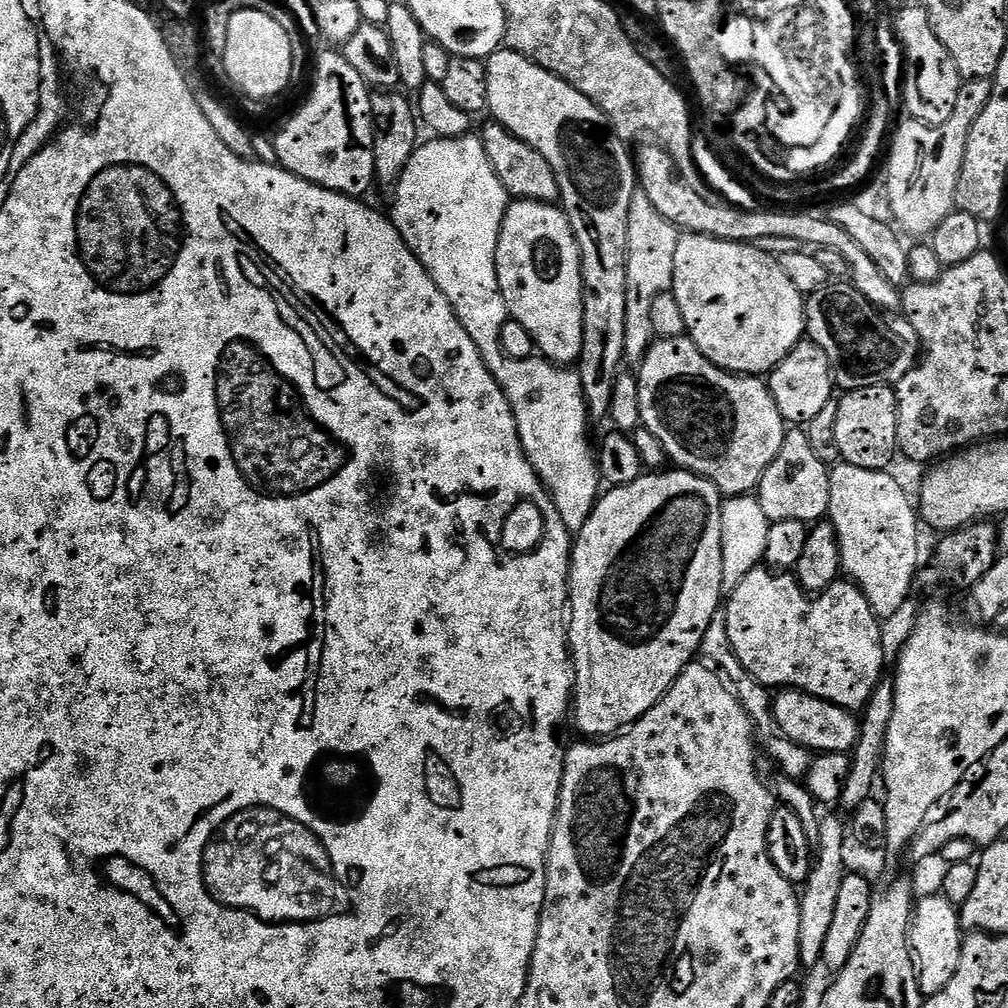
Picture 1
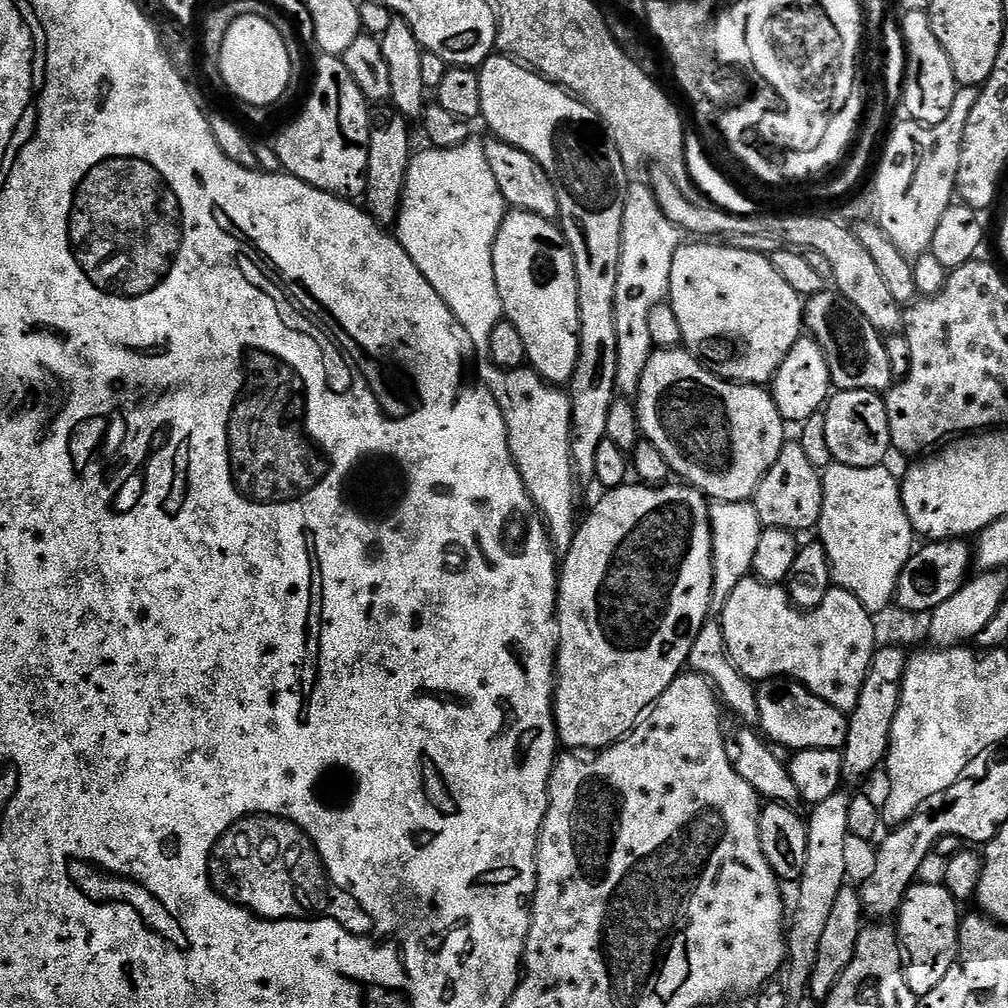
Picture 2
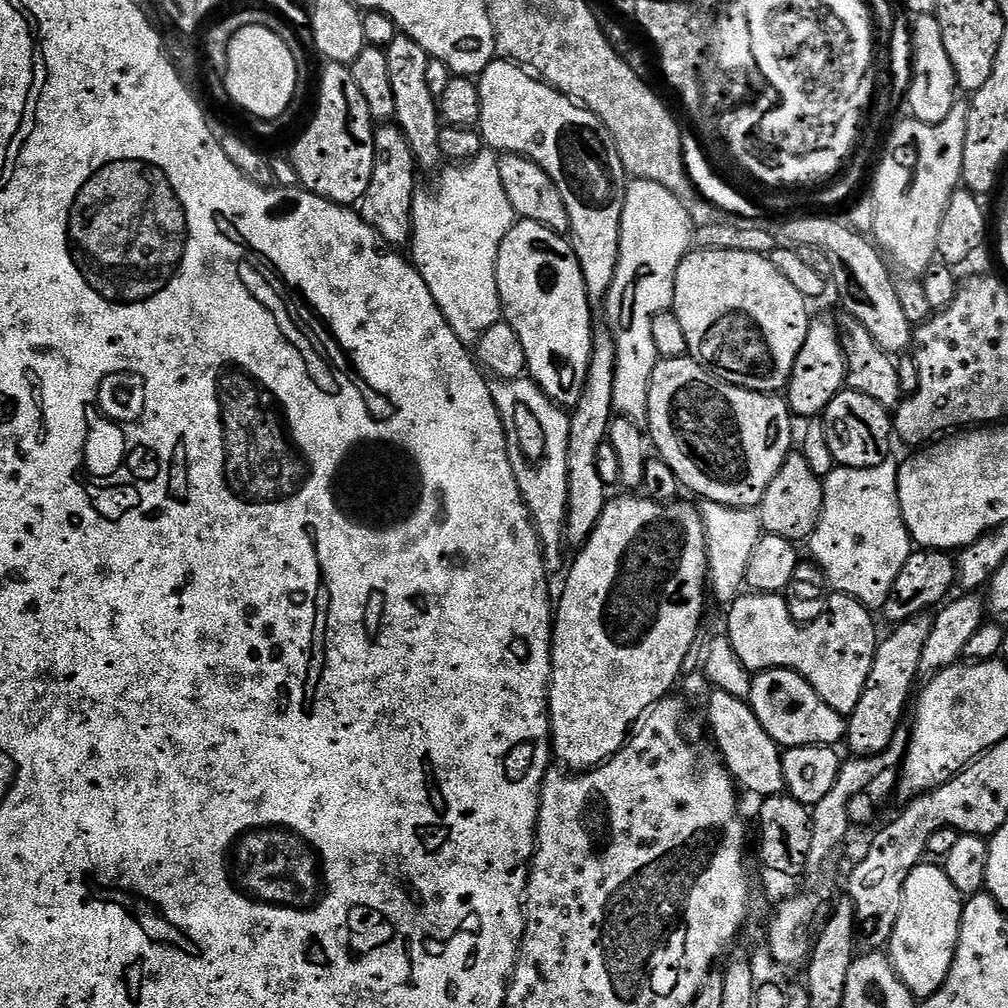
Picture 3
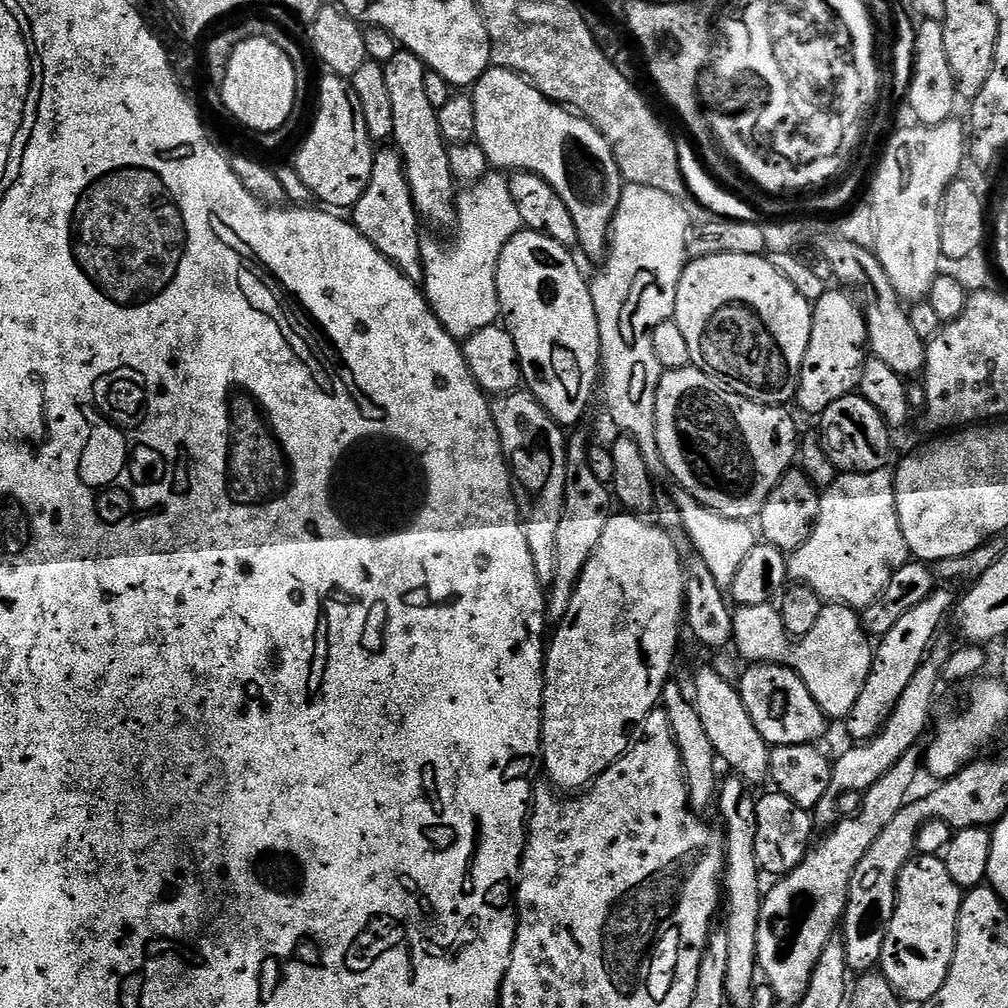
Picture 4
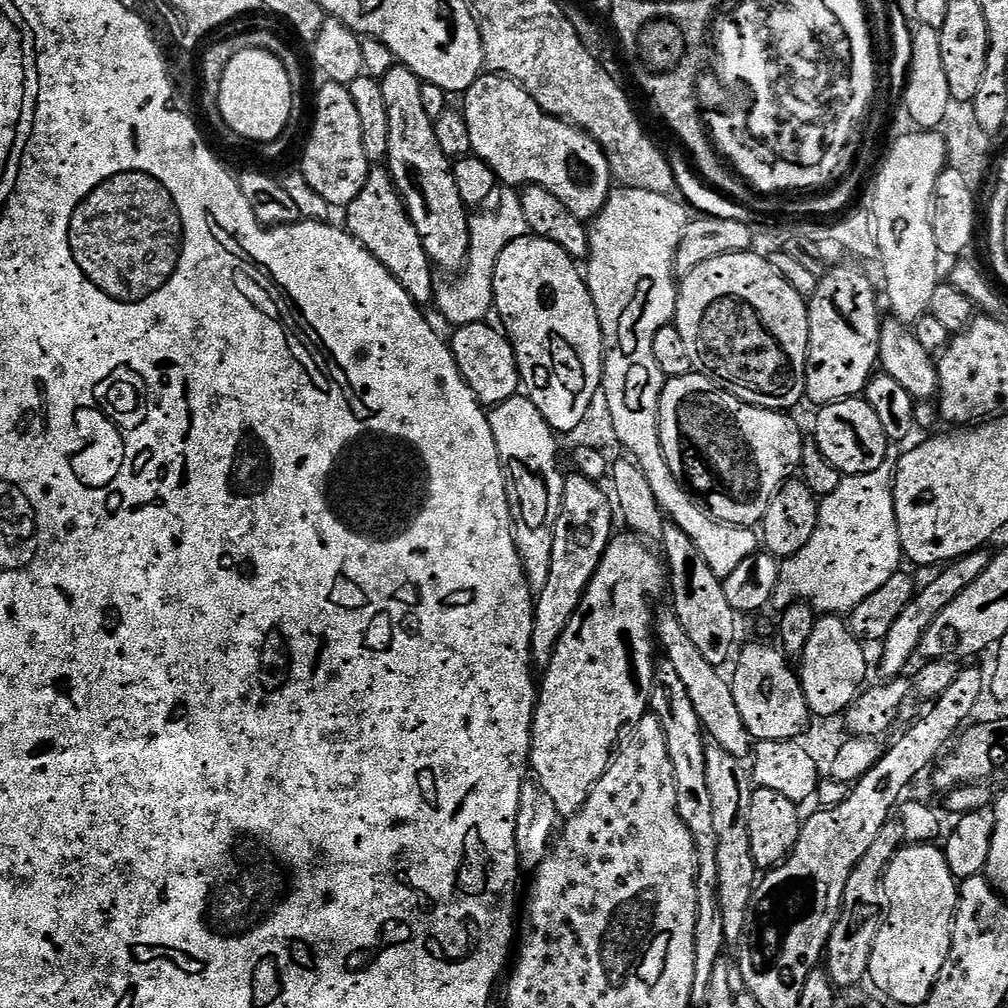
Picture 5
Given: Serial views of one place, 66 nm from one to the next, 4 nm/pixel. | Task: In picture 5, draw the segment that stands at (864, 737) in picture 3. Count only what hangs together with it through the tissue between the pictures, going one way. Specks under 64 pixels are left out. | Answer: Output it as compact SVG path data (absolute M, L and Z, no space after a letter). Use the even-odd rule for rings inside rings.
M977 550L969 556L953 560L945 567L944 573L935 583L917 591L910 606L906 606L906 610L902 610L898 622L894 622L894 626L890 626L890 634L882 642L884 653L881 654L880 660L884 663L885 674L888 675L885 677L896 678L903 673L900 671L911 662L912 655L920 652L920 643L928 627L938 618L938 614L942 614L942 610L946 610L946 606L950 606L950 602L954 602L958 598L958 594L962 594L962 590L969 588L988 569L988 563L991 562L992 557L991 551Z

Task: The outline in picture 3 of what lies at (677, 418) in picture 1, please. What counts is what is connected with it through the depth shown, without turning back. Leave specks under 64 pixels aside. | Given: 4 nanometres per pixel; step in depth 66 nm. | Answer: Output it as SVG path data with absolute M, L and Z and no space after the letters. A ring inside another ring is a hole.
M688 356L670 360L657 359L654 366L654 374L650 378L650 398L648 399L648 418L646 421L647 435L650 437L659 458L670 466L670 470L677 476L679 483L685 489L688 487L694 495L701 496L704 500L709 500L709 505L724 504L728 508L759 509L762 498L766 494L766 486L770 486L770 482L774 482L774 474L778 474L782 462L786 462L786 458L793 451L792 420L794 421L794 413L789 408L787 399L783 395L751 392L745 388L728 384L725 380L720 380L717 376L713 376L707 368L703 368L698 361Z

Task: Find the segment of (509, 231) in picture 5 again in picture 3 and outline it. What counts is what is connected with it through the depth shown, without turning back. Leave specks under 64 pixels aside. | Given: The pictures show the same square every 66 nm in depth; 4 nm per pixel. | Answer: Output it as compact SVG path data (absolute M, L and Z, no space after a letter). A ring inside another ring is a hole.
M482 150L476 159L467 161L463 166L446 168L439 173L441 176L436 188L429 192L417 191L412 203L410 260L415 264L418 274L422 274L430 294L434 294L434 302L438 302L450 330L454 330L463 344L472 346L483 332L490 330L490 326L501 323L496 277L498 250L518 217L510 206L510 198L506 198L506 190L502 190L502 177L498 175L498 156L495 151Z

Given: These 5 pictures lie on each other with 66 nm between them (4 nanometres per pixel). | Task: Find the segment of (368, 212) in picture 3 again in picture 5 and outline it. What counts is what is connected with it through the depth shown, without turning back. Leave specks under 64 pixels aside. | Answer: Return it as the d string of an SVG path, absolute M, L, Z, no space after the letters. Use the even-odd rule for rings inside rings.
M376 166L369 171L362 194L348 204L346 215L346 231L362 242L362 246L366 246L366 250L370 250L370 254L374 254L374 258L378 258L378 262L394 274L394 278L398 278L398 284L406 290L406 294L410 294L412 301L421 306L431 305L436 294L437 273L426 254L426 246L422 246L422 238L418 238L418 230L414 230L414 222L387 167Z

